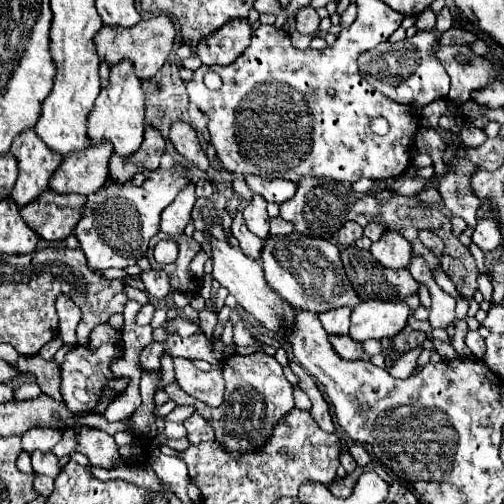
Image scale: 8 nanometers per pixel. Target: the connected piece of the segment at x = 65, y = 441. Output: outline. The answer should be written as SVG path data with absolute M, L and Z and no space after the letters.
M63 434L63 438L61 438L61 442L53 448L53 454L57 456L57 458L63 458L63 456L67 456L69 452L73 452L73 448L75 448L75 438L73 438L73 434Z

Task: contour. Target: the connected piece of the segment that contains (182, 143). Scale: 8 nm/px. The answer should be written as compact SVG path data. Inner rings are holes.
M175 120L171 124L171 132L169 132L169 140L175 146L175 150L193 166L199 166L203 170L209 168L209 160L205 156L205 152L201 150L197 132L193 126L189 126L183 120Z

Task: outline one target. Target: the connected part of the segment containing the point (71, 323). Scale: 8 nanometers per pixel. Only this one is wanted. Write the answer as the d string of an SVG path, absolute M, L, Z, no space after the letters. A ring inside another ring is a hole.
M61 294L57 298L57 314L59 314L59 336L65 338L65 344L76 345L76 328L81 321L82 313L73 300Z

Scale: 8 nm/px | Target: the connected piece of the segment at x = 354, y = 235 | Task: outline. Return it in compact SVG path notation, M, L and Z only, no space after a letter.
M349 220L349 222L339 230L339 246L351 246L351 244L355 244L355 240L361 238L361 236L363 236L363 228L361 228L357 222Z

